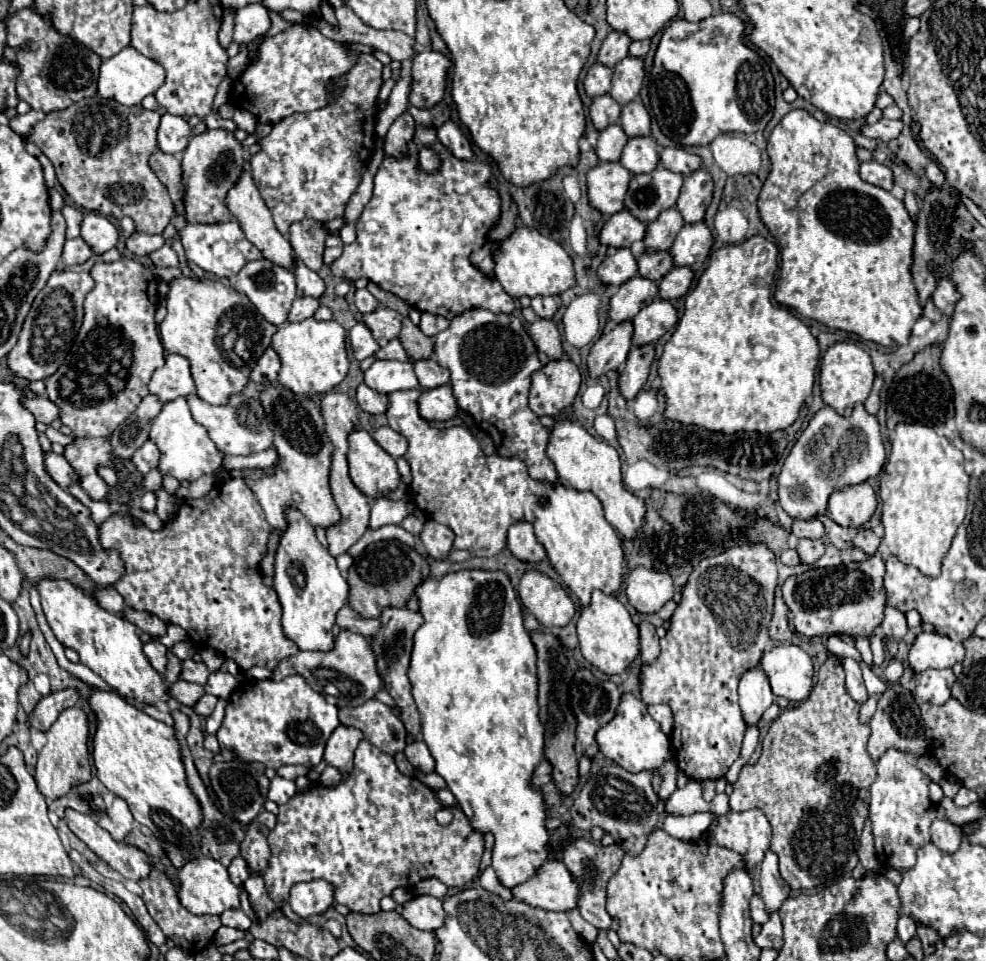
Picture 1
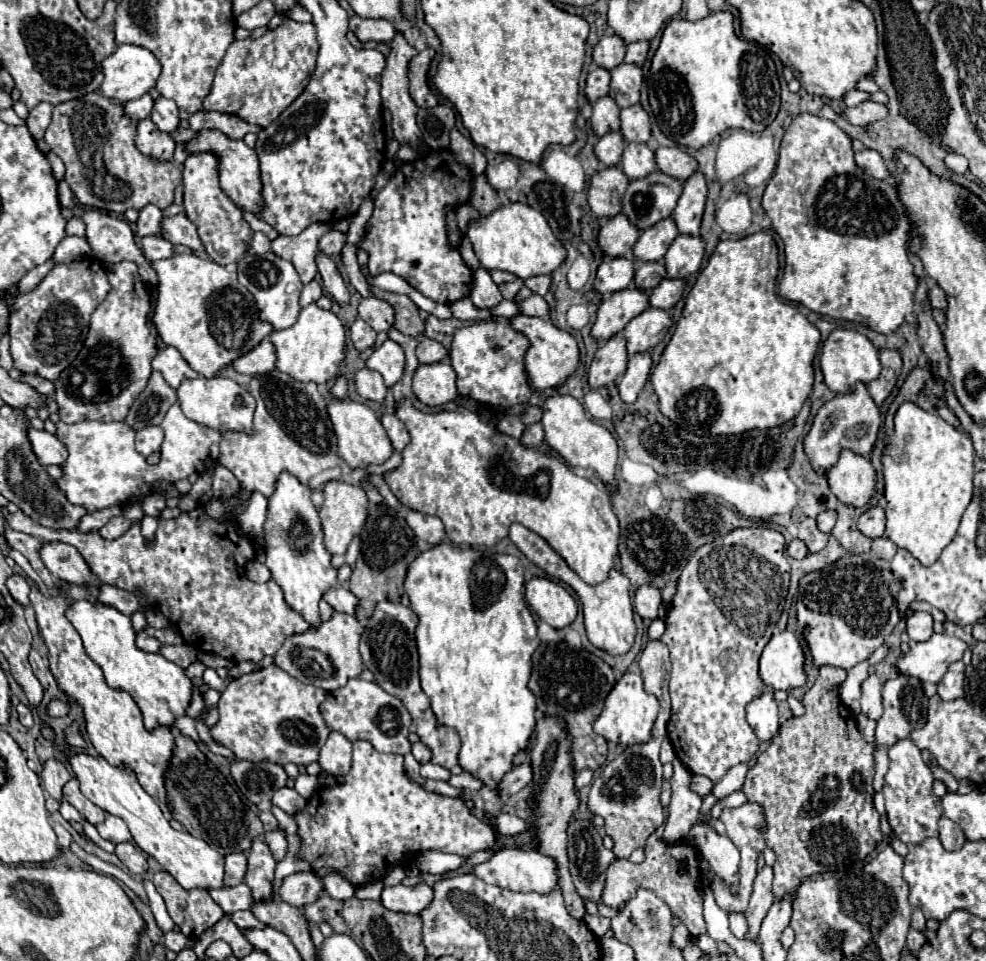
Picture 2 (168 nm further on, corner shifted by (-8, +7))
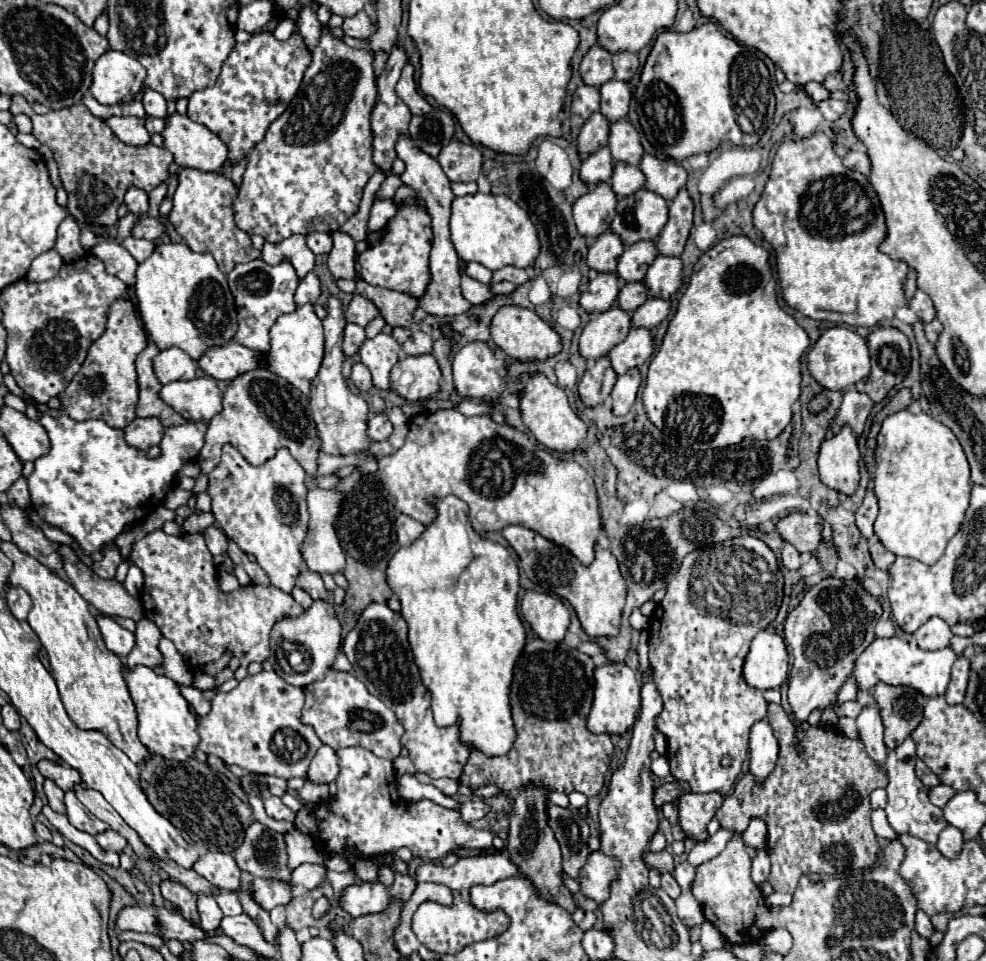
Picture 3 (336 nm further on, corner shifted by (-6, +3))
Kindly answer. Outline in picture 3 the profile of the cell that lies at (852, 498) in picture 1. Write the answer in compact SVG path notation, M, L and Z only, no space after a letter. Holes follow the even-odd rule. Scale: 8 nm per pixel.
M843 427L835 437L827 437L819 451L819 477L829 489L853 495L859 487L859 447L853 431Z

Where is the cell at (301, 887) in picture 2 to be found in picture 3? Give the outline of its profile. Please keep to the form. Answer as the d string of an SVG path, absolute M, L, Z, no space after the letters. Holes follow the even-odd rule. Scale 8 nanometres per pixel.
M249 879L251 883L251 891L255 895L255 901L271 911L273 907L279 907L279 905L287 905L291 903L293 899L293 893L291 893L291 883L285 883L285 881L277 881L277 879Z

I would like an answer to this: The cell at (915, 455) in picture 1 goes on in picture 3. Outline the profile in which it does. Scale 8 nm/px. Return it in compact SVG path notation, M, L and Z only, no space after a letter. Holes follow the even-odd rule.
M905 409L889 415L877 435L875 449L875 495L879 499L879 515L875 521L875 535L879 541L901 557L913 557L925 565L935 565L945 551L949 539L959 531L969 505L969 463L961 443L955 439L953 431L943 423L935 421L931 415Z

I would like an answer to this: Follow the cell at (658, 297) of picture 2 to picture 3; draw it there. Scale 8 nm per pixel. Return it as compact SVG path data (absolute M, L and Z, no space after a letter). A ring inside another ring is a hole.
M651 297L631 313L631 321L635 327L653 329L669 315L669 311L671 311L671 303L667 299Z

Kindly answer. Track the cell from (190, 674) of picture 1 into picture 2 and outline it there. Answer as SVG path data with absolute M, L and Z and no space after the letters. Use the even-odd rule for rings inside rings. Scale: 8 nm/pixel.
M163 645L159 655L163 655L165 659L169 659L171 663L177 663L181 669L187 669L193 661L195 661L195 649L189 645Z

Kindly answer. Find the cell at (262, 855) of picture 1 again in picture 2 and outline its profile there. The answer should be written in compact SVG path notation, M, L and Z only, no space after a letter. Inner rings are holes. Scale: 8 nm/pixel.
M257 837L249 851L249 867L245 875L245 885L249 885L255 903L273 899L273 873L275 859L267 843L261 837Z

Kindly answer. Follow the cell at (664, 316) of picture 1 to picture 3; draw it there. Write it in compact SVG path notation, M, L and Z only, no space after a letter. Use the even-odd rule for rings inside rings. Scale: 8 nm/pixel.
M631 327L629 335L609 351L609 359L615 373L623 375L631 367L641 367L653 355L653 351L653 331L645 327Z

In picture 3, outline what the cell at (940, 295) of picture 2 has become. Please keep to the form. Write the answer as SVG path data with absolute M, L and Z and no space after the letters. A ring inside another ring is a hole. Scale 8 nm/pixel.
M917 289L917 293L913 295L913 299L909 301L909 307L917 313L917 317L923 321L923 323L929 323L929 321L933 321L935 319L935 305L933 305L933 301L929 299L929 295L927 293L923 293L923 291L919 291Z

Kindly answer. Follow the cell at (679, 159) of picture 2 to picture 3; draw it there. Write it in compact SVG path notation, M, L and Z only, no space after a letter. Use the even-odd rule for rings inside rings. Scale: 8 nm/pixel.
M643 155L641 171L645 173L645 187L663 195L667 201L673 201L681 187L687 183L687 171L673 159Z

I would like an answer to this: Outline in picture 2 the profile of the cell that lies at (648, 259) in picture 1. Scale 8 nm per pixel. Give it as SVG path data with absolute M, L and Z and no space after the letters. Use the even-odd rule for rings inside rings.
M635 263L635 279L633 285L641 291L653 291L661 279L665 277L665 267L663 263Z

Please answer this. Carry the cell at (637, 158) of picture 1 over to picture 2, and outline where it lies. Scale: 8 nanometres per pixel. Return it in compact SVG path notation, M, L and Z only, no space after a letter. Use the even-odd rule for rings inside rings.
M627 143L621 155L621 171L625 171L627 179L643 179L645 175L653 173L657 169L655 155L647 145Z

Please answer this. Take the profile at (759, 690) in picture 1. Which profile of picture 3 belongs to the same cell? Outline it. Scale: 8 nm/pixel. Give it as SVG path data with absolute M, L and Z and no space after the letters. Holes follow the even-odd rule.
M767 719L755 721L749 735L749 757L751 757L749 771L757 777L757 781L765 779L773 771L777 755L779 755L779 743L773 735L769 721Z

